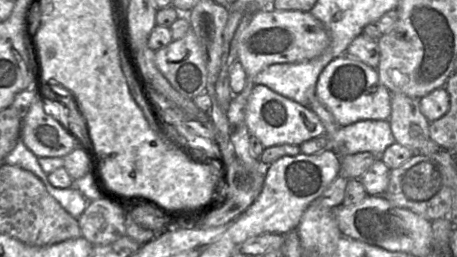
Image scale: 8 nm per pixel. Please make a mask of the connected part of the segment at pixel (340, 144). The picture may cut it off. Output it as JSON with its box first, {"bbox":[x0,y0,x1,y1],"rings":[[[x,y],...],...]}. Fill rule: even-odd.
{"bbox":[333,120,395,156],"rings":[[[361,120],[350,125],[340,126],[333,135],[333,147],[340,154],[348,155],[371,152],[380,156],[395,143],[388,120]]]}

